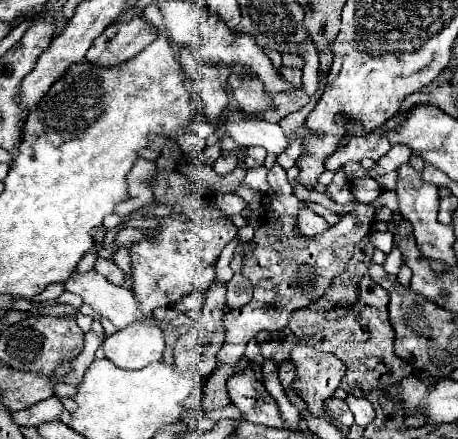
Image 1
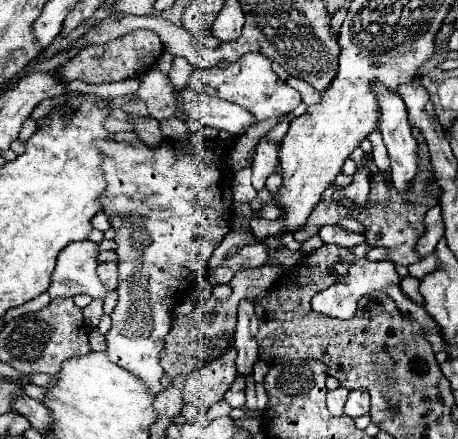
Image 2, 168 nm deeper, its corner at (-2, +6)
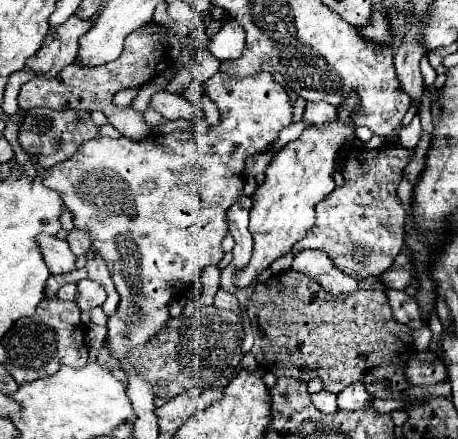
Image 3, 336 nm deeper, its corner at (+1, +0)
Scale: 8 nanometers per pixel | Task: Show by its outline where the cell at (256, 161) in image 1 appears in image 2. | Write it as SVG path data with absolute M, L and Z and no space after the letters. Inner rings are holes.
M260 140L256 146L256 156L252 162L252 184L256 190L266 188L266 178L278 164L278 142L276 140Z

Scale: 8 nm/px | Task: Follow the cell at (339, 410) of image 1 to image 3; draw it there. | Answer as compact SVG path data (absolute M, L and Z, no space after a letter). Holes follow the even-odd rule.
M321 390L321 392L317 392L317 394L311 394L311 400L313 400L315 406L317 406L321 412L325 412L325 414L337 412L337 394L333 394L333 392Z

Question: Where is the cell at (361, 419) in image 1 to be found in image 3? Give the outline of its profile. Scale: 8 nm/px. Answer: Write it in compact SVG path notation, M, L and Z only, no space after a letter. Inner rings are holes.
M355 382L337 394L337 404L341 410L361 410L369 402L371 402L371 396L367 394L367 390L361 382Z

